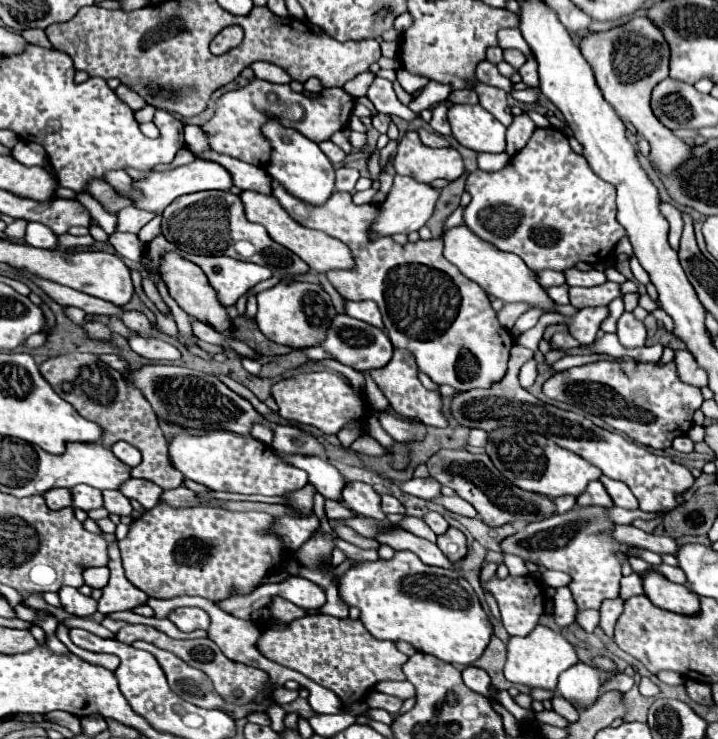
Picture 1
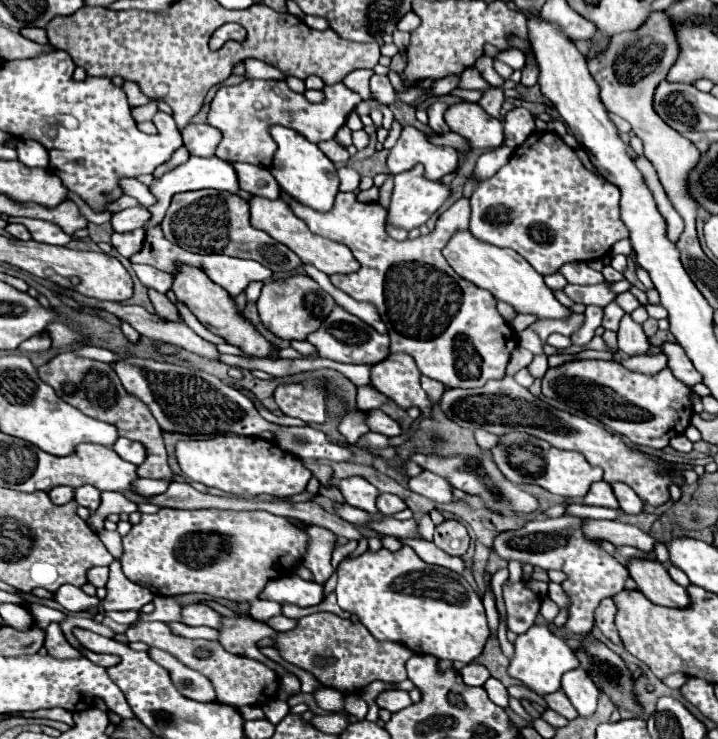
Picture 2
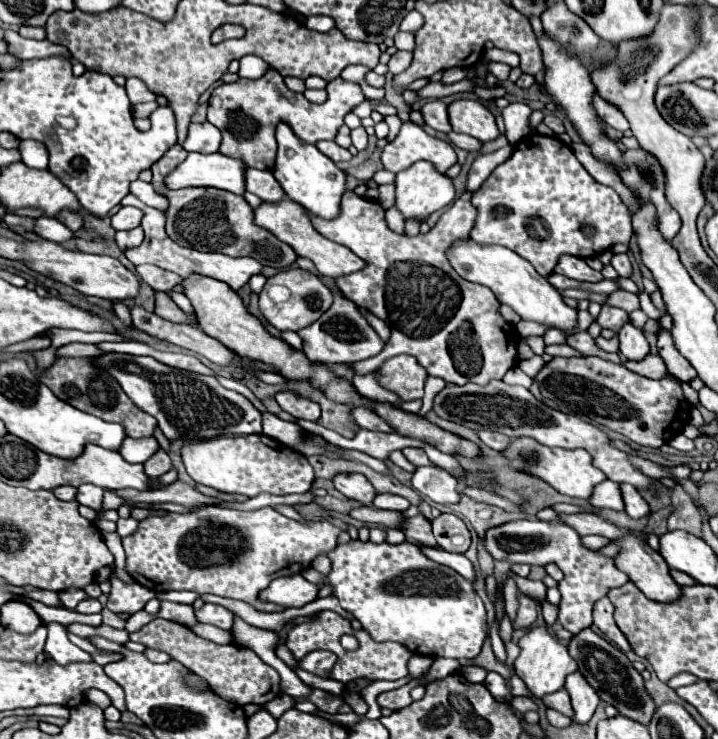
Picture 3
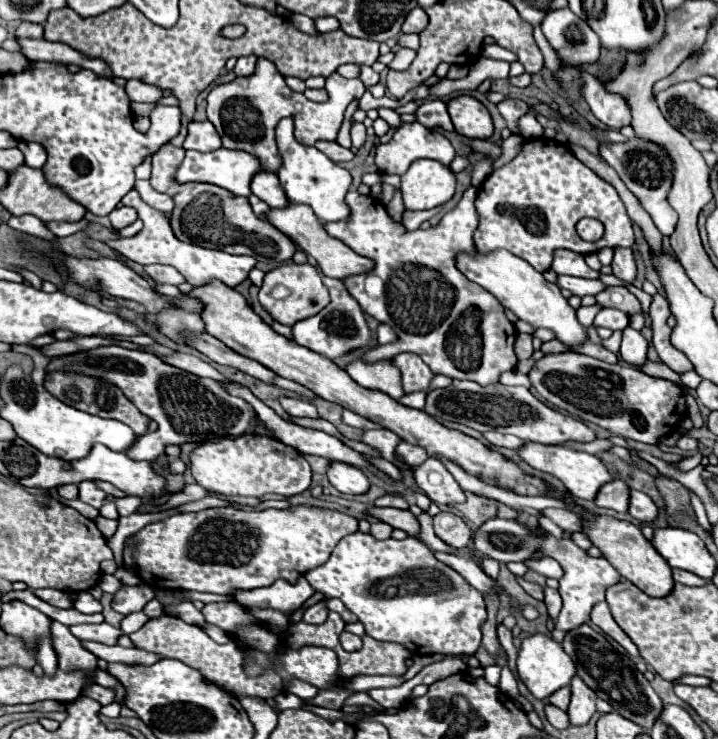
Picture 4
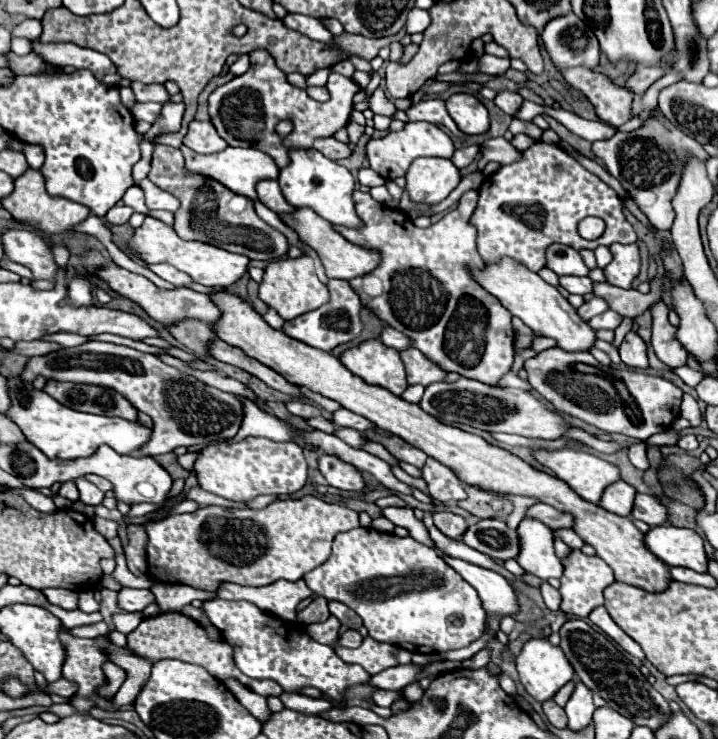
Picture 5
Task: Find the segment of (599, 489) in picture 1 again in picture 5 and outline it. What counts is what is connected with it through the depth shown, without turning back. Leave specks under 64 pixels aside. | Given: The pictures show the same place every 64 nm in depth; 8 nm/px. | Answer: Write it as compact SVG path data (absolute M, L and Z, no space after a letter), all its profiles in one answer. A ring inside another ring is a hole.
M618 480L616 484L610 484L604 490L600 506L606 508L608 512L618 514L618 516L630 516L632 506L634 506L634 498L636 498L636 488L626 484L624 480Z

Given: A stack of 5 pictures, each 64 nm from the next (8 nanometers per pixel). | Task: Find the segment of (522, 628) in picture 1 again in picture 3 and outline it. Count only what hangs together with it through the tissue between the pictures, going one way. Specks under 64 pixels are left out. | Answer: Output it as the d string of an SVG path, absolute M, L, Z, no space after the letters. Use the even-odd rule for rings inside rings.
M518 594L518 600L520 600L520 608L518 608L518 616L516 616L516 622L514 622L514 628L524 628L524 626L530 626L534 620L536 620L536 602L526 596L526 594Z

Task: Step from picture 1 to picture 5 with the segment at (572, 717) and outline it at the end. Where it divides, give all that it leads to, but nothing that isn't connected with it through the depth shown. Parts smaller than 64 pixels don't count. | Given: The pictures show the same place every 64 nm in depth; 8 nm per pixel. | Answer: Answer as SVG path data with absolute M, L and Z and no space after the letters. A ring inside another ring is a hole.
M572 678L568 684L564 684L564 688L554 696L554 700L560 704L560 706L564 706L566 702L568 702L568 698L572 696L572 692L574 692L574 686L576 686L576 682L578 682L578 678Z

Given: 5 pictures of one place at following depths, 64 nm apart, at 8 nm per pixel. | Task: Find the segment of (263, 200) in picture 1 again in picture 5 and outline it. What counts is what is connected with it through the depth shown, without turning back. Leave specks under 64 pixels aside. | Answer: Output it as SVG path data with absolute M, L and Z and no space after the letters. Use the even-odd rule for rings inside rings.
M298 208L298 210L294 212L294 216L290 216L290 218L280 216L280 218L282 218L288 226L292 226L292 228L298 232L300 240L304 240L308 246L312 246L312 248L318 252L318 256L320 256L320 260L322 260L322 264L324 264L324 268L326 268L326 276L328 276L328 278L342 278L342 280L360 278L360 276L370 274L370 272L380 264L380 260L382 260L380 252L376 252L376 250L372 250L372 248L364 248L364 246L352 244L352 242L346 240L340 232L336 232L334 226L332 226L328 220L320 218L320 216L318 216L316 212L312 212L310 208Z

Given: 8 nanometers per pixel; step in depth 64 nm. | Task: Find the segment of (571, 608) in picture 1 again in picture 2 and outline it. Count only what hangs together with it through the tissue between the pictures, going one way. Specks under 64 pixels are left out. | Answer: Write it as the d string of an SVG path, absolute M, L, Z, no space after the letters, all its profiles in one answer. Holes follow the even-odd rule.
M550 584L550 586L548 586L548 598L550 598L552 602L556 602L556 604L560 606L562 612L566 610L566 606L568 606L568 598L564 596L564 590L562 590L560 584Z

